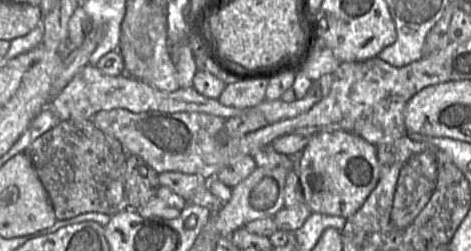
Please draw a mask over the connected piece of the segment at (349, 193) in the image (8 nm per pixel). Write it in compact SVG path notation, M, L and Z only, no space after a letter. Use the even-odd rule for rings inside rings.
M320 131L309 138L300 154L289 156L298 174L303 202L311 213L348 218L365 202L379 180L376 146L345 131Z

